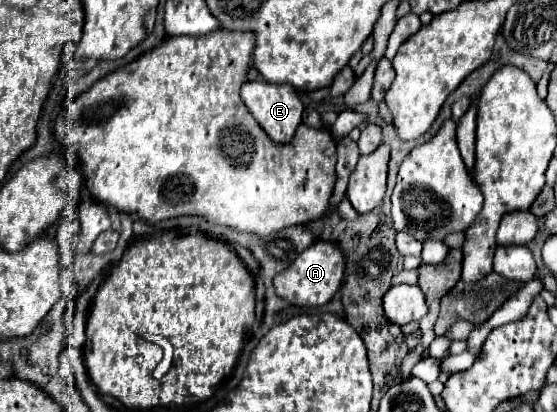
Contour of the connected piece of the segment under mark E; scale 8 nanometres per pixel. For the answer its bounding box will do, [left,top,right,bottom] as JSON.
[240,80,304,144]

